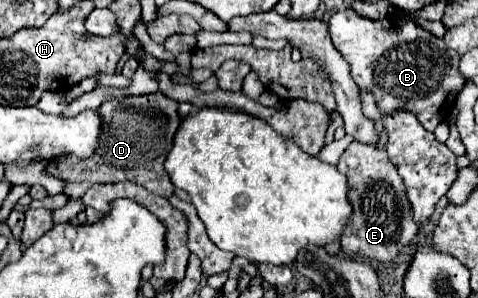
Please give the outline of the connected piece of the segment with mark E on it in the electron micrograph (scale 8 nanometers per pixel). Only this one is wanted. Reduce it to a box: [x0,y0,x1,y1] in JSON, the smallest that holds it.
[337,141,417,263]

